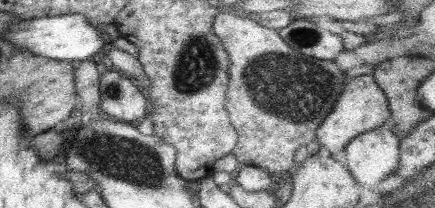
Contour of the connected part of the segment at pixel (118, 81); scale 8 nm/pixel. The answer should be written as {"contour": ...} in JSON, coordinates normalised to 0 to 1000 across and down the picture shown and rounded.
{"contour":[[[271,337],[230,356],[225,428],[225,524],[246,567],[306,596],[338,553],[333,447]]]}

